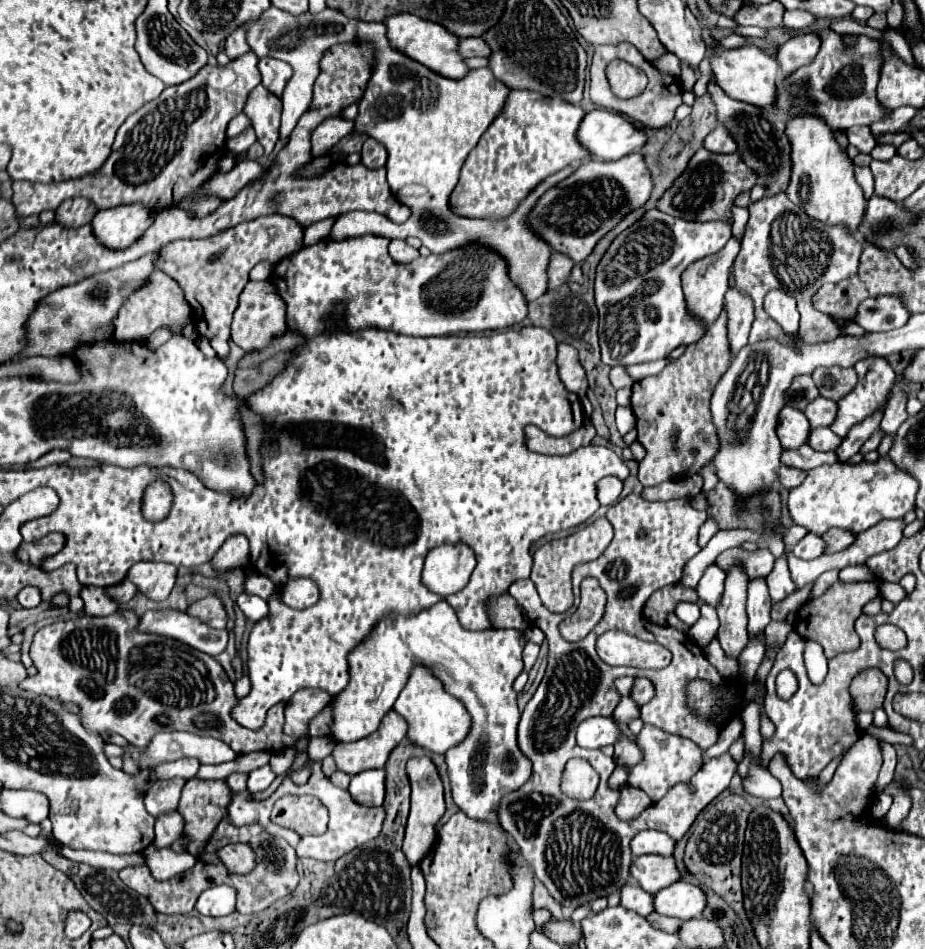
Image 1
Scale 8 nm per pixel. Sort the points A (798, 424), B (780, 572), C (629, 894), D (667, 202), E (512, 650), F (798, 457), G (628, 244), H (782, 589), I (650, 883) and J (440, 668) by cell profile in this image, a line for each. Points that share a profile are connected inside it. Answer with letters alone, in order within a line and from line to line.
A
B H
C
D
E J
F
G
I

